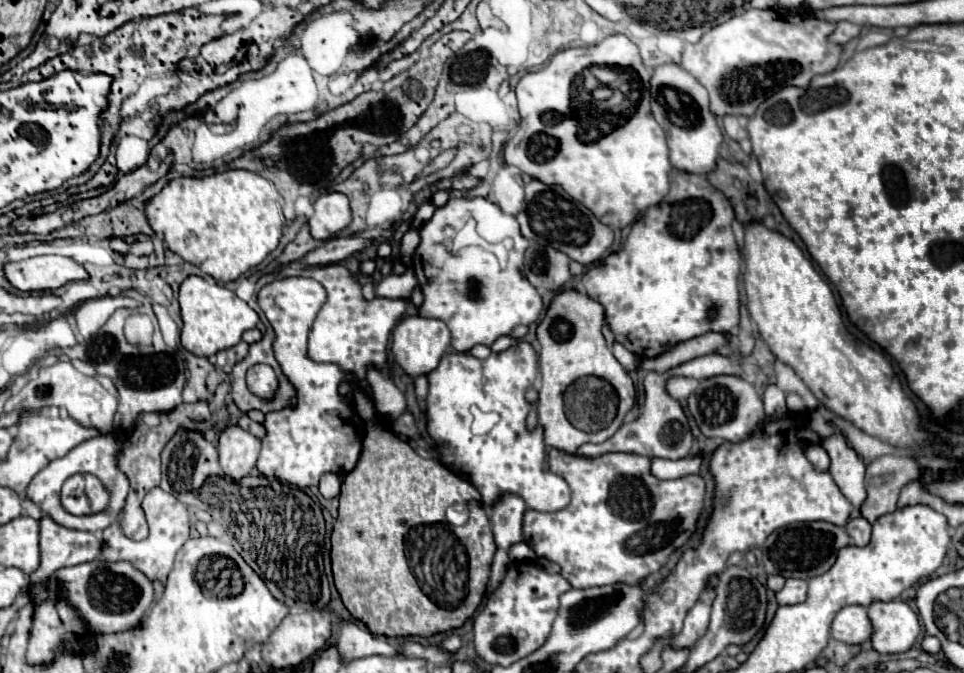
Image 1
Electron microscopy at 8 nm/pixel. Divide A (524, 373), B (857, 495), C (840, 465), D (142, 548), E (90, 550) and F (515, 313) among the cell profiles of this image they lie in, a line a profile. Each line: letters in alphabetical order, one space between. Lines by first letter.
A
B C
D
E
F

